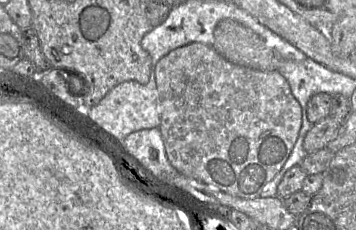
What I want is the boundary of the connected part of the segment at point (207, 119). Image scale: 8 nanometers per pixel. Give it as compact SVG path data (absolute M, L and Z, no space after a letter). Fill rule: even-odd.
M192 42L163 56L155 67L160 125L166 156L181 174L229 195L259 198L262 188L282 169L296 143L302 111L288 81L278 71L261 71L231 63L212 46Z

